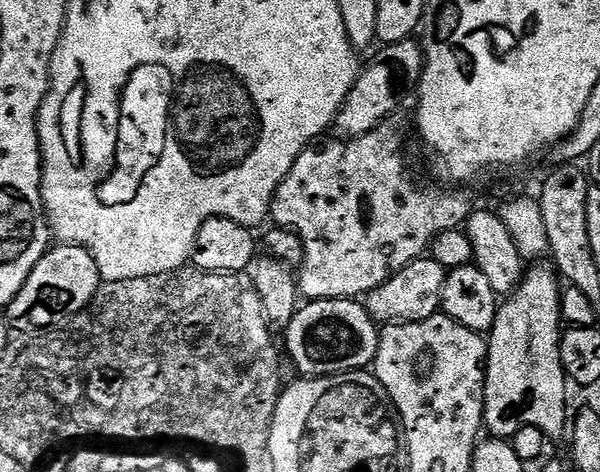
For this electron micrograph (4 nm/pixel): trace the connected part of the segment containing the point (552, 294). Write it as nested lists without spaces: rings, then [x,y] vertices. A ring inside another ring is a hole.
[[[529,268],[519,287],[497,308],[496,318],[486,337],[488,363],[484,375],[484,429],[491,436],[511,439],[522,427],[534,427],[537,434],[548,437],[565,436],[570,421],[568,388],[560,358],[560,295],[562,281],[551,268]]]

